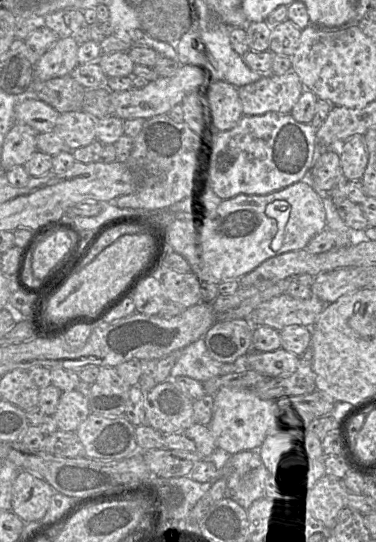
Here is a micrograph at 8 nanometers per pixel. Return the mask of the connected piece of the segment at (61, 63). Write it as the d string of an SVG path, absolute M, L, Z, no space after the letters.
M71 37L59 39L34 65L35 82L70 75L78 66L79 46Z

